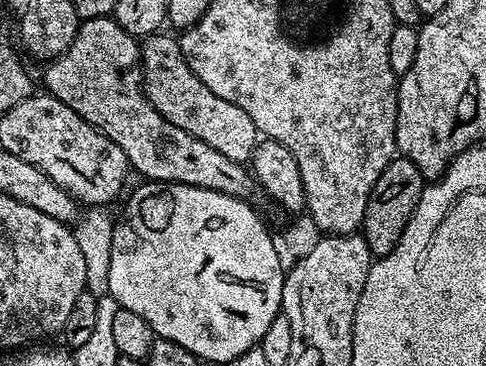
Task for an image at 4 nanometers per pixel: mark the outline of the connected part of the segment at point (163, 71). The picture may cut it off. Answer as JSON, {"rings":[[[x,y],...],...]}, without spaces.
{"rings":[[[157,33],[145,38],[142,43],[142,78],[150,105],[154,105],[154,109],[158,109],[170,125],[186,129],[186,133],[198,137],[198,141],[206,141],[210,149],[218,149],[218,153],[230,157],[230,161],[247,164],[258,142],[254,121],[250,121],[250,116],[241,107],[230,105],[230,101],[206,89],[206,85],[198,81],[194,69],[186,65],[179,38],[171,39],[164,34]]]}

